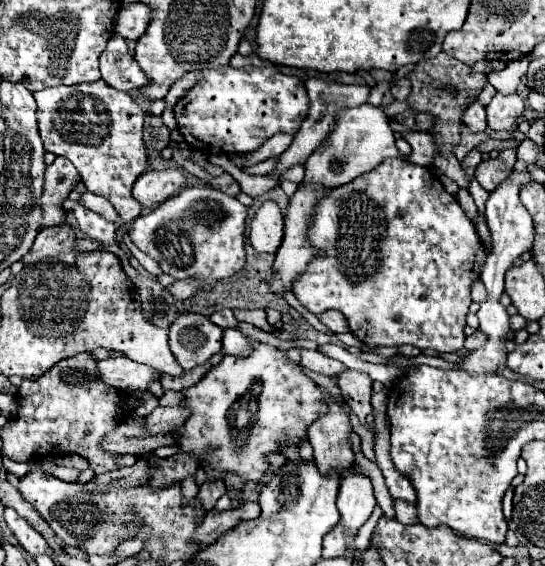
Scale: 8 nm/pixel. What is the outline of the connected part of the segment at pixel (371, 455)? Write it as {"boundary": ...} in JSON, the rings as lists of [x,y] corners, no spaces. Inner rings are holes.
{"boundary":[[[351,412],[349,418],[352,427],[361,438],[361,449],[363,454],[369,460],[376,462],[376,457],[374,452],[374,439],[372,433],[370,433],[369,428],[361,425],[359,419],[354,413]]]}

